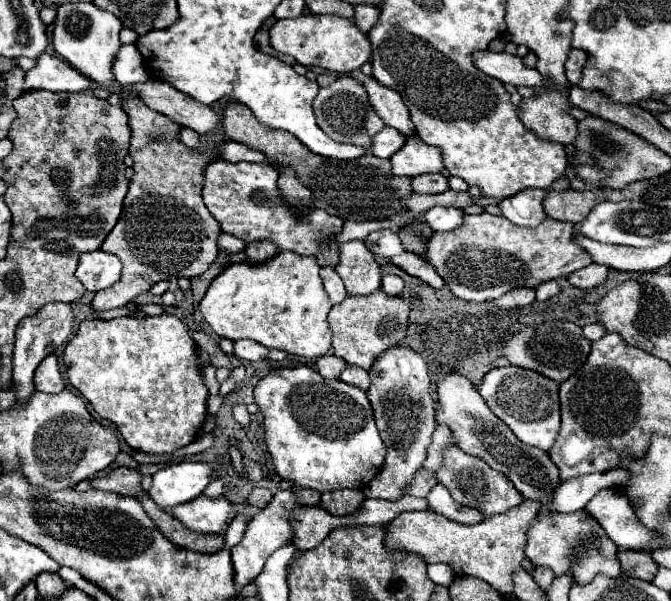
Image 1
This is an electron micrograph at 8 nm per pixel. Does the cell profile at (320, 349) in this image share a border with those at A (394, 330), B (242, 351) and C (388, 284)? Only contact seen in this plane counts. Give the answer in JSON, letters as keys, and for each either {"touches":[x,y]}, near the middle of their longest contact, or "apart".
{"A":{"touches":[330,328]},"B":{"touches":[254,341]},"C":"apart"}

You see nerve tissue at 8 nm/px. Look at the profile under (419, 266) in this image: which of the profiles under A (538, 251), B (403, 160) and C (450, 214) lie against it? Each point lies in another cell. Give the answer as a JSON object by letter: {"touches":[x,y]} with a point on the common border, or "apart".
{"A":{"touches":[435,269]},"B":"apart","C":"apart"}

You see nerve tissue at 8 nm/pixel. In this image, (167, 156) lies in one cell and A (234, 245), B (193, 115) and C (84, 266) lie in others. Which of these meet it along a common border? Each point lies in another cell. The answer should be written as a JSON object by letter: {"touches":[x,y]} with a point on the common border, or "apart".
{"A":{"touches":[216,242]},"B":{"touches":[152,108]},"C":{"touches":[121,269]}}

